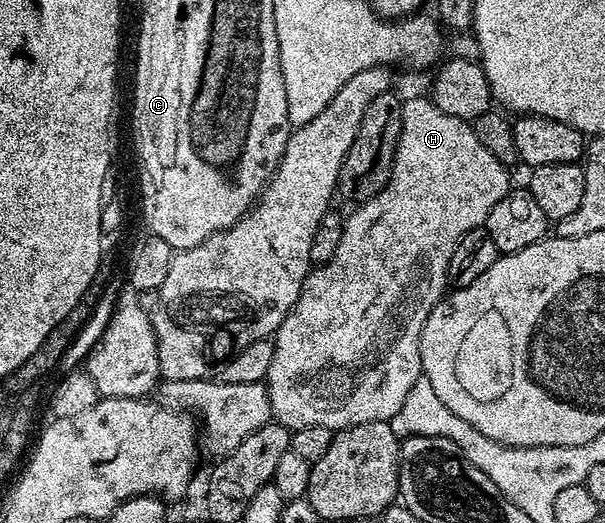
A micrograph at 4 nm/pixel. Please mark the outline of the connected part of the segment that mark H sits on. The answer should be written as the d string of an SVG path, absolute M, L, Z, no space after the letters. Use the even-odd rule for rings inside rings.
M429 97L408 99L402 105L402 124L400 125L400 137L394 154L392 173L388 177L388 185L376 193L368 201L357 204L350 216L345 216L342 224L342 236L336 251L326 263L317 264L307 275L302 285L302 292L298 294L298 300L293 309L284 317L284 321L274 332L274 352L272 353L272 365L268 365L265 377L266 392L270 402L271 416L291 433L304 429L308 425L323 426L333 431L346 430L355 423L385 423L404 405L404 397L412 385L422 377L422 362L420 361L420 349L418 338L422 332L422 326L428 321L428 313L441 301L448 291L446 278L448 277L448 261L452 261L452 253L456 253L456 245L469 231L479 230L485 224L488 213L492 213L492 205L500 201L512 189L507 164L496 161L484 145L480 145L480 137L476 137L473 126L467 120L460 117L448 117L442 109L436 109L434 100Z

